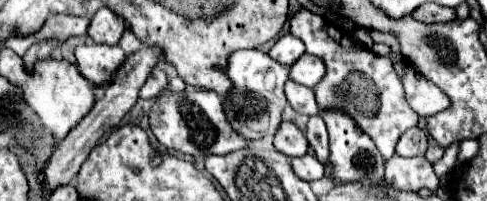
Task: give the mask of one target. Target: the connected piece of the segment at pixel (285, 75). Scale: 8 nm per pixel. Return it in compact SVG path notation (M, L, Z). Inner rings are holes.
M251 49L251 51L235 51L235 55L231 55L227 75L231 75L235 87L231 89L231 95L223 99L223 105L227 107L227 117L231 119L235 131L247 135L247 139L251 141L263 139L267 133L273 135L281 123L281 113L287 105L283 85L289 79L289 69L271 59L265 51Z

